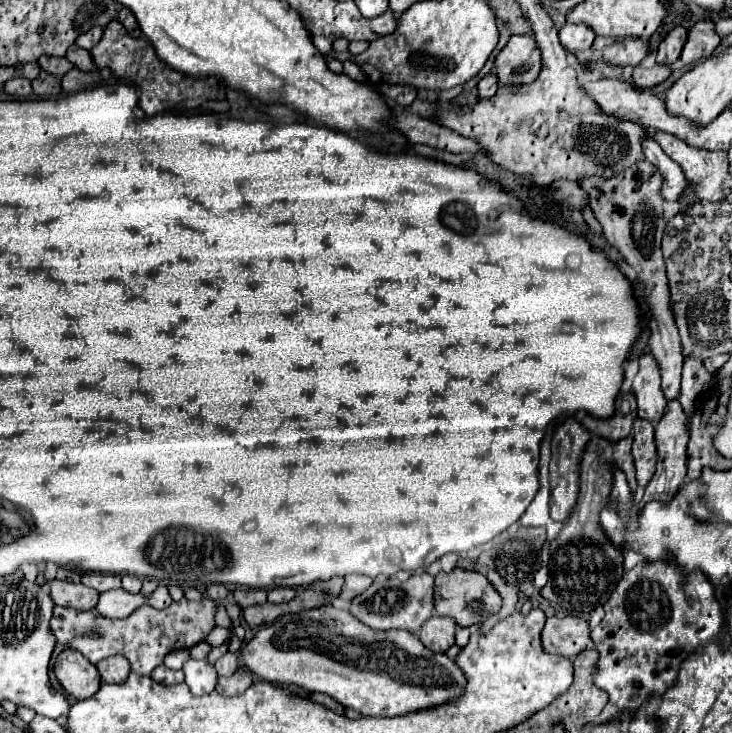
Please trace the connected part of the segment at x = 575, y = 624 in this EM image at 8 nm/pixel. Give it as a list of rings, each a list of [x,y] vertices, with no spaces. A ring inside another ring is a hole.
[[[549,617],[541,631],[541,641],[545,653],[575,657],[591,643],[589,625],[581,617]]]

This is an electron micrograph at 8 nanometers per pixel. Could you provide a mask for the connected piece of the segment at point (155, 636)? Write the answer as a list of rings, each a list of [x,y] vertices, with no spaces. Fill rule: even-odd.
[[[203,597],[199,601],[181,599],[165,609],[153,609],[149,605],[143,605],[125,619],[107,619],[95,609],[77,611],[71,607],[55,607],[51,629],[59,643],[81,651],[91,663],[119,653],[129,659],[135,673],[149,675],[157,665],[163,663],[167,653],[177,649],[189,649],[203,641],[215,627],[213,615],[215,603],[209,597]]]

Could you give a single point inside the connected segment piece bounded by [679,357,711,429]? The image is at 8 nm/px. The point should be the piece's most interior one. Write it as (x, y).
(696, 378)

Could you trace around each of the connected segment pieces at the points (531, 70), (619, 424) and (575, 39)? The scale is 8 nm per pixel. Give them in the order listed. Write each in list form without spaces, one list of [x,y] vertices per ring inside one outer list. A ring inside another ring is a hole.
[[[515,35],[501,49],[495,63],[501,85],[531,83],[541,71],[541,51],[533,37]]]
[[[621,395],[619,399],[617,399],[617,413],[615,413],[615,417],[609,417],[607,421],[595,421],[593,417],[583,417],[583,421],[581,421],[581,425],[589,431],[589,433],[593,433],[593,435],[597,435],[597,437],[605,437],[607,441],[611,441],[611,443],[617,443],[617,441],[621,441],[623,437],[629,437],[631,435],[631,427],[633,427],[633,421],[635,421],[635,417],[637,417],[637,413],[635,413],[635,399],[633,399],[633,395]]]
[[[565,23],[559,31],[561,45],[569,53],[579,53],[579,51],[591,49],[595,37],[597,37],[595,31],[589,25],[583,25],[583,23]]]

